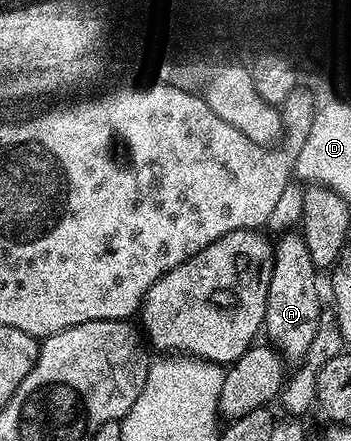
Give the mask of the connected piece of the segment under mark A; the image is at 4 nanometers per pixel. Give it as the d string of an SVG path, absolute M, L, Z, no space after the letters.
M302 234L287 235L280 243L276 242L273 247L273 258L275 264L271 270L271 280L269 281L269 293L267 294L267 312L265 313L265 335L268 335L270 346L282 356L284 360L295 359L302 361L306 357L306 350L309 349L310 342L317 330L318 317L321 310L319 304L319 287L315 284L317 268L313 265L313 257L309 255L309 249Z

